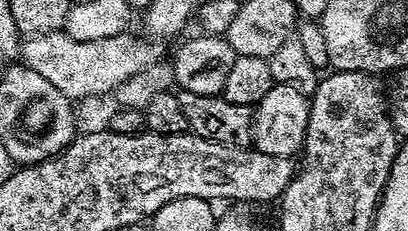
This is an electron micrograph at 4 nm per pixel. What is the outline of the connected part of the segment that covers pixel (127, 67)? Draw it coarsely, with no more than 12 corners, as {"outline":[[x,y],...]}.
{"outline":[[133,33],[30,35],[23,66],[77,101],[165,58]]}

